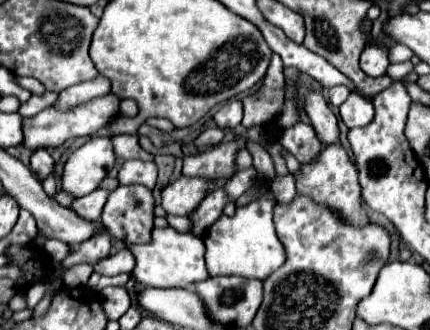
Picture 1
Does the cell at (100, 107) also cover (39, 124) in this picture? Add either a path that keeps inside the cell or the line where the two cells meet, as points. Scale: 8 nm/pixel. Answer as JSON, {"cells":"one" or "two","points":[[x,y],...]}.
{"cells":"one","points":[[86,110],[72,120]]}

